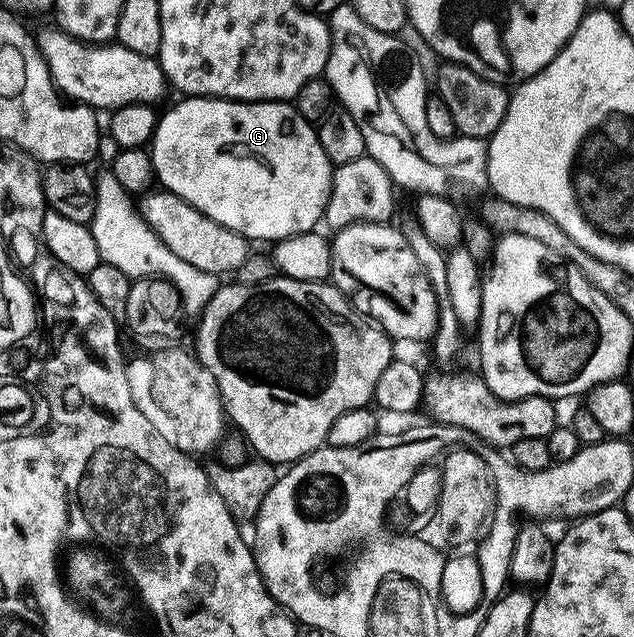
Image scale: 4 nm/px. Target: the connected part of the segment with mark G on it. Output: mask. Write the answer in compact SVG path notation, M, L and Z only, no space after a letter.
M188 96L180 98L180 101L161 115L156 121L156 132L150 141L150 155L152 158L152 171L155 179L160 180L165 189L173 192L178 198L182 198L190 206L194 206L202 214L214 218L222 226L230 230L239 232L241 236L249 241L268 240L275 242L284 240L288 236L293 236L299 232L310 232L321 223L324 208L328 205L328 195L332 189L332 169L333 164L328 161L326 154L322 150L320 140L316 137L316 128L302 114L288 102L241 102L238 100L225 100L223 98L213 98L210 96Z

